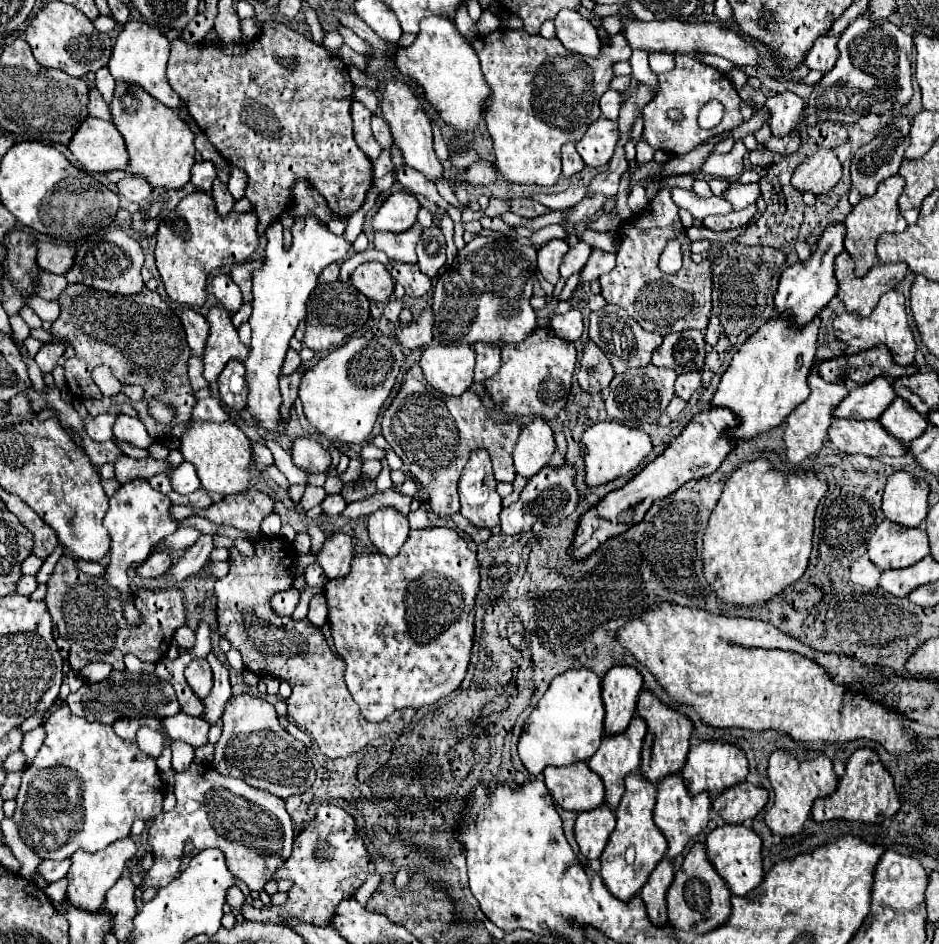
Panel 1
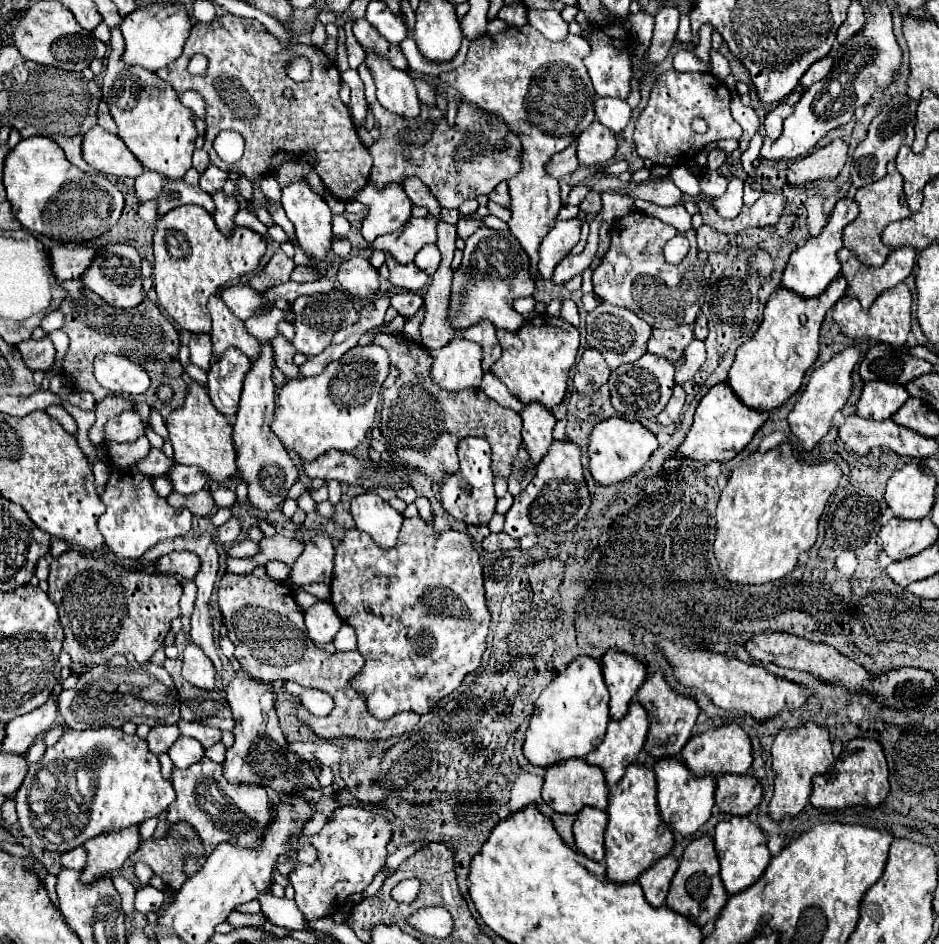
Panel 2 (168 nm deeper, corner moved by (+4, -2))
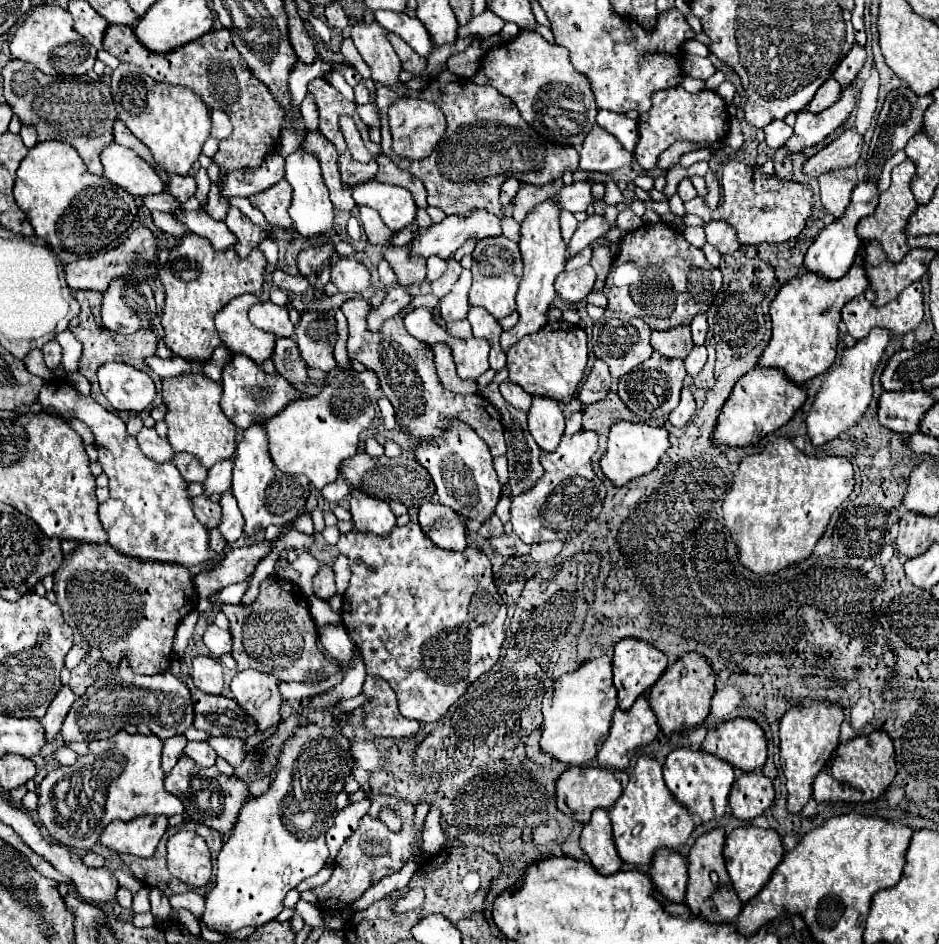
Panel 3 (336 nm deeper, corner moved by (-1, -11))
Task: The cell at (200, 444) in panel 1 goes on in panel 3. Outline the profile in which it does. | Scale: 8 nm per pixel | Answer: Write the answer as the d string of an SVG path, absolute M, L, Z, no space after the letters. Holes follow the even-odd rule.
M200 372L162 380L162 398L166 406L164 422L168 424L168 440L176 452L190 452L206 468L210 468L218 460L230 458L236 450L236 426L222 412L220 396L222 386Z

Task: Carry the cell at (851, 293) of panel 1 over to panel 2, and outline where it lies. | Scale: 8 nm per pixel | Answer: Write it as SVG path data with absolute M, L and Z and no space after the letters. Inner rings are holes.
M845 247L837 253L837 257L841 263L841 277L847 279L847 297L859 299L867 311L883 291L903 283L903 279L913 271L917 251L913 247L893 249L885 265L877 269L861 265Z

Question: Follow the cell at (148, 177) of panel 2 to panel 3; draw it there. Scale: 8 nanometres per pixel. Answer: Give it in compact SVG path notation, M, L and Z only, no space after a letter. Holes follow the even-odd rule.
M192 174L186 176L170 176L170 184L166 186L166 190L176 196L182 202L186 202L190 196L196 194L196 178Z

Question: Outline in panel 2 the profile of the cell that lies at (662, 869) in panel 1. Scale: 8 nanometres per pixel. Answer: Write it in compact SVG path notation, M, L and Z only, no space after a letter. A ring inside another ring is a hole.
M667 855L639 877L639 885L643 887L643 895L651 907L665 905L665 895L677 867L679 867L677 859L673 855Z

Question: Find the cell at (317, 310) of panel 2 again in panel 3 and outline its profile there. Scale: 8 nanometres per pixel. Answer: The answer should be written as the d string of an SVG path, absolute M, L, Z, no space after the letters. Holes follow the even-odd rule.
M306 312L296 326L296 342L310 368L330 372L336 368L336 318L322 312Z

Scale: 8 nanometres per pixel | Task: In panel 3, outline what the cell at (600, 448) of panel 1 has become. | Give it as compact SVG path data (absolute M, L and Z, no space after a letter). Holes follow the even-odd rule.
M622 420L610 428L608 450L600 460L600 468L616 486L624 486L628 480L634 480L634 478L640 478L640 476L652 472L668 448L670 448L668 430L652 428L644 422Z

